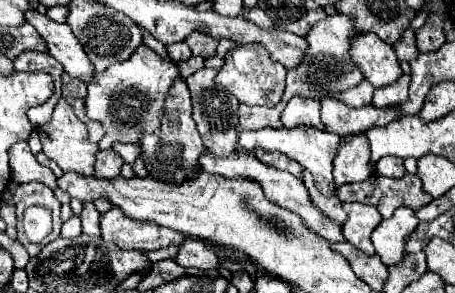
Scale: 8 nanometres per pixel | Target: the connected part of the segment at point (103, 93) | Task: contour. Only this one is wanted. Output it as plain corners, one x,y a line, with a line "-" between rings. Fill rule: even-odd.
143,44
133,52
127,62
113,64
113,68
109,68
109,72
105,74
95,74
93,82
87,84
85,114
89,120
95,120
105,128
99,150
113,148
115,142
139,144
143,134
153,134
161,124
165,112
165,98
169,96
169,90
177,76
179,68
175,64
165,64
161,56
157,56
151,48
145,48

